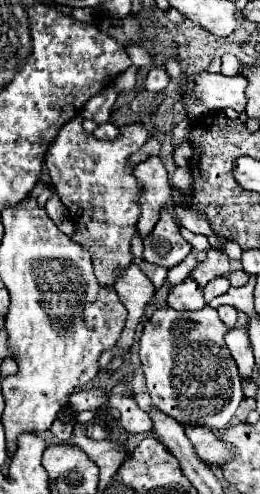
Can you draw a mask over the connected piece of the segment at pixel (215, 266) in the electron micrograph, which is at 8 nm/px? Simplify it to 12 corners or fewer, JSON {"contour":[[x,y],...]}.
{"contour":[[210,249],[206,261],[198,263],[192,279],[204,287],[226,275],[230,267],[222,251]]}

